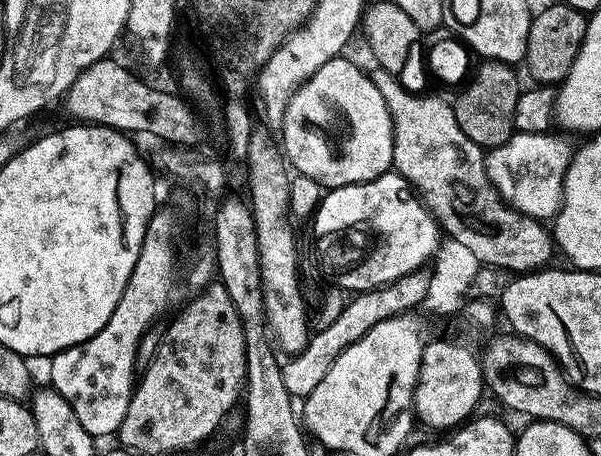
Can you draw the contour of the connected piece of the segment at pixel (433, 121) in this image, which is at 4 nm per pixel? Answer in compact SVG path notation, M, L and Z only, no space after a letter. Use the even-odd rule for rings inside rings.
M376 67L370 73L372 82L381 90L381 98L385 98L385 106L389 106L391 121L395 126L395 162L394 171L403 176L421 195L423 202L431 209L432 215L440 222L440 227L452 240L461 242L479 259L480 265L491 268L504 268L510 274L526 274L543 270L552 263L551 251L554 253L557 244L552 233L547 232L540 221L508 206L498 189L487 177L487 161L484 149L479 148L461 130L455 117L455 109L439 96L418 96L410 92L400 77L389 74L384 68ZM479 192L479 220L471 220L475 212L475 195Z

